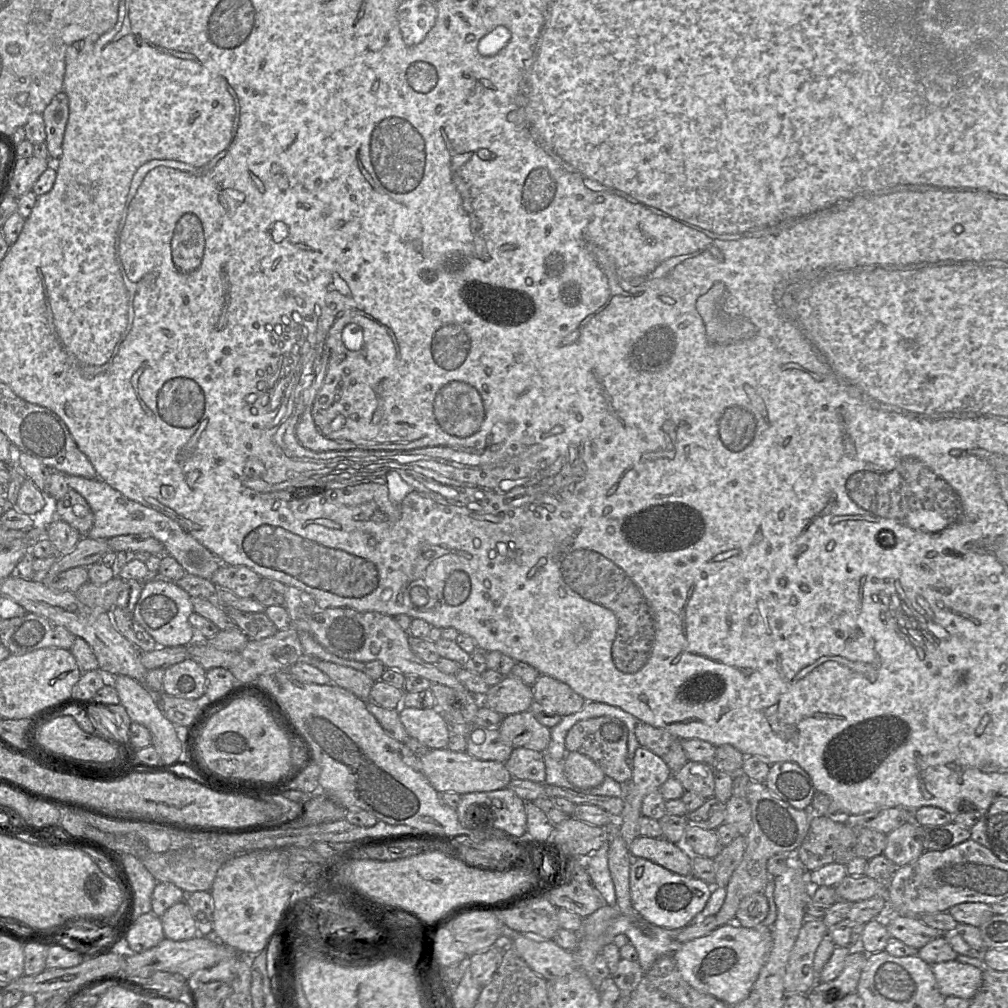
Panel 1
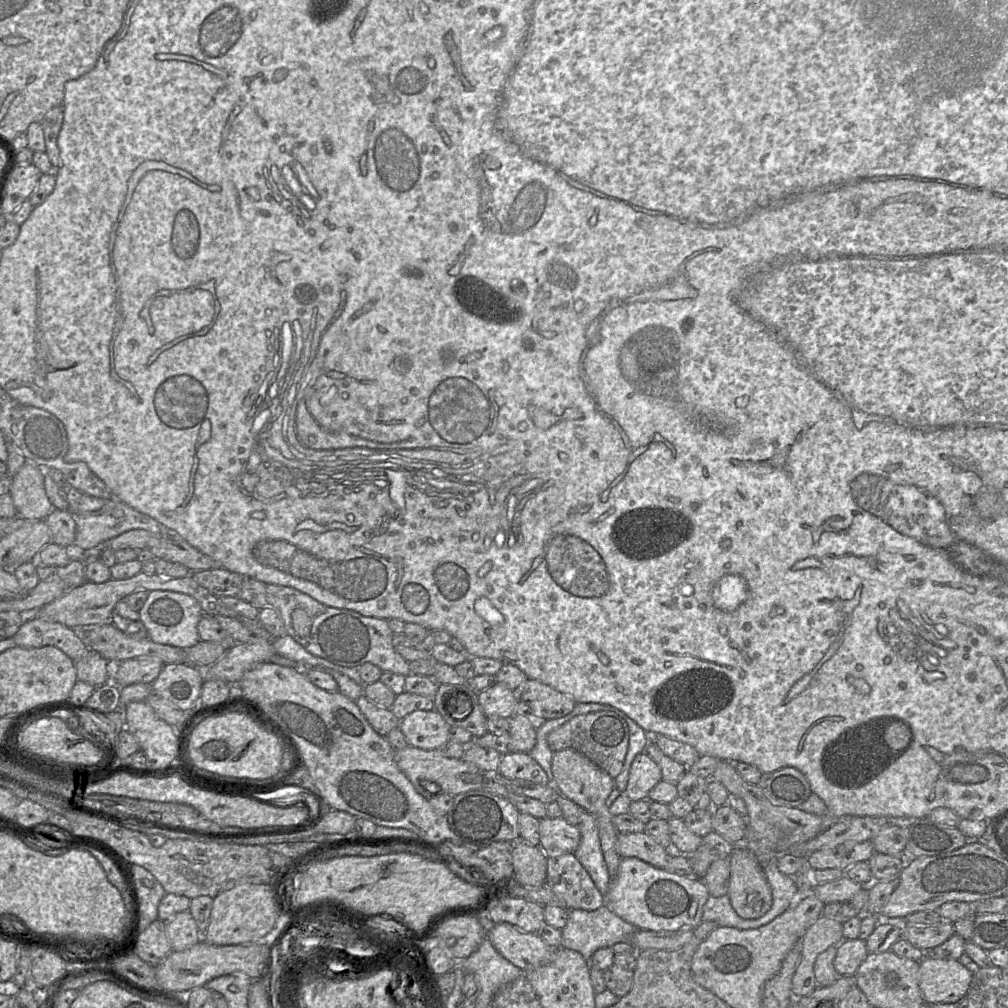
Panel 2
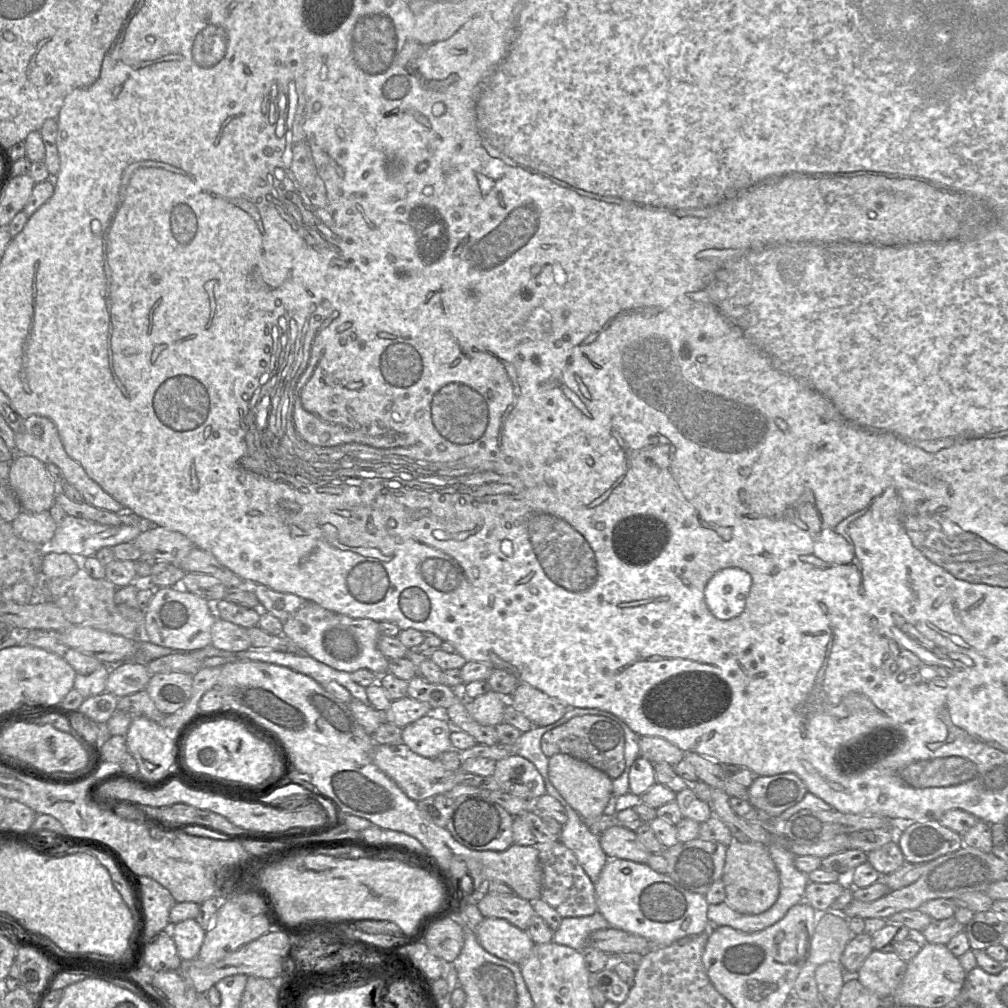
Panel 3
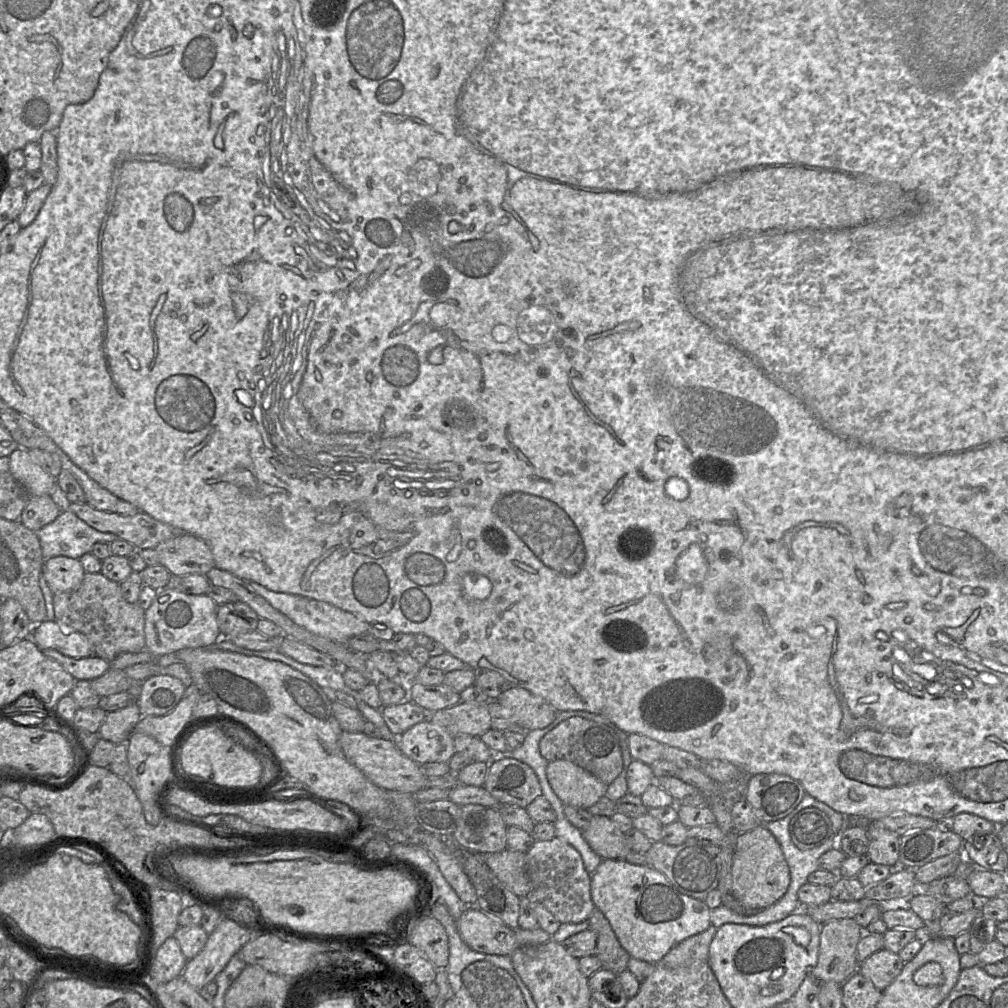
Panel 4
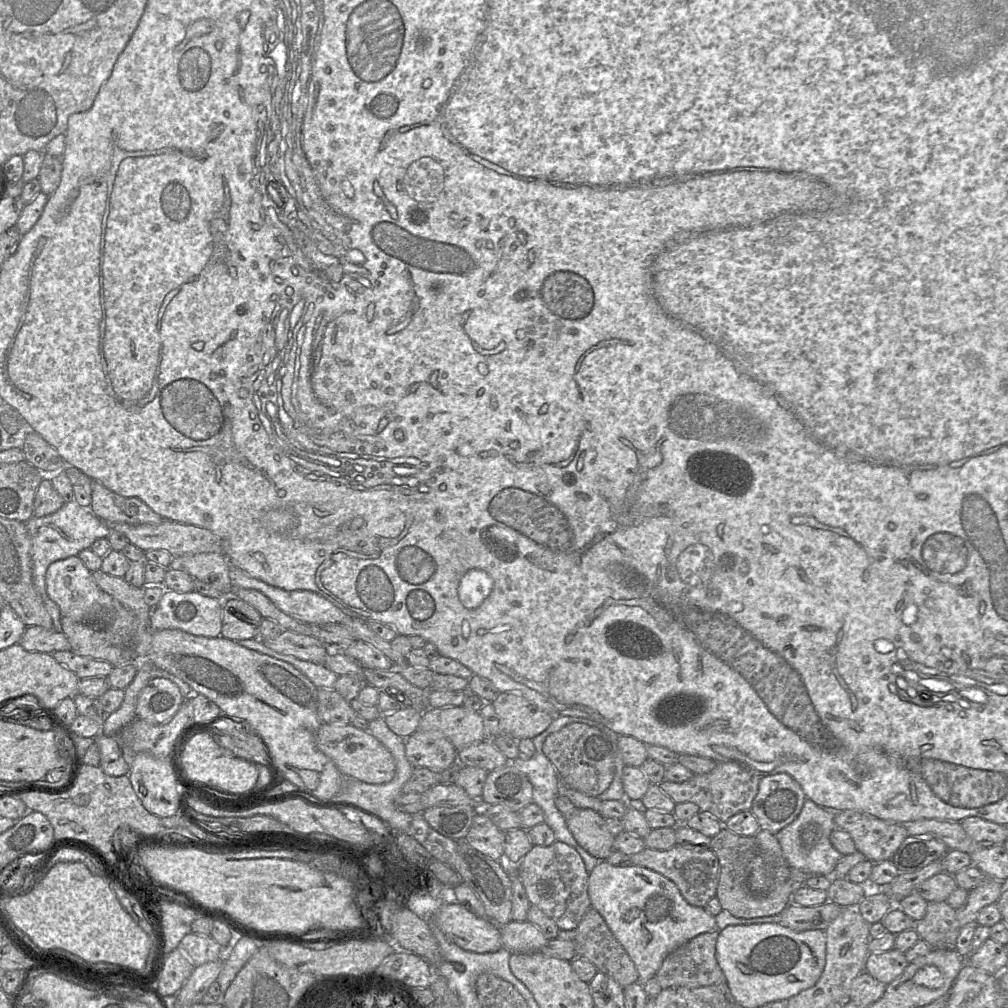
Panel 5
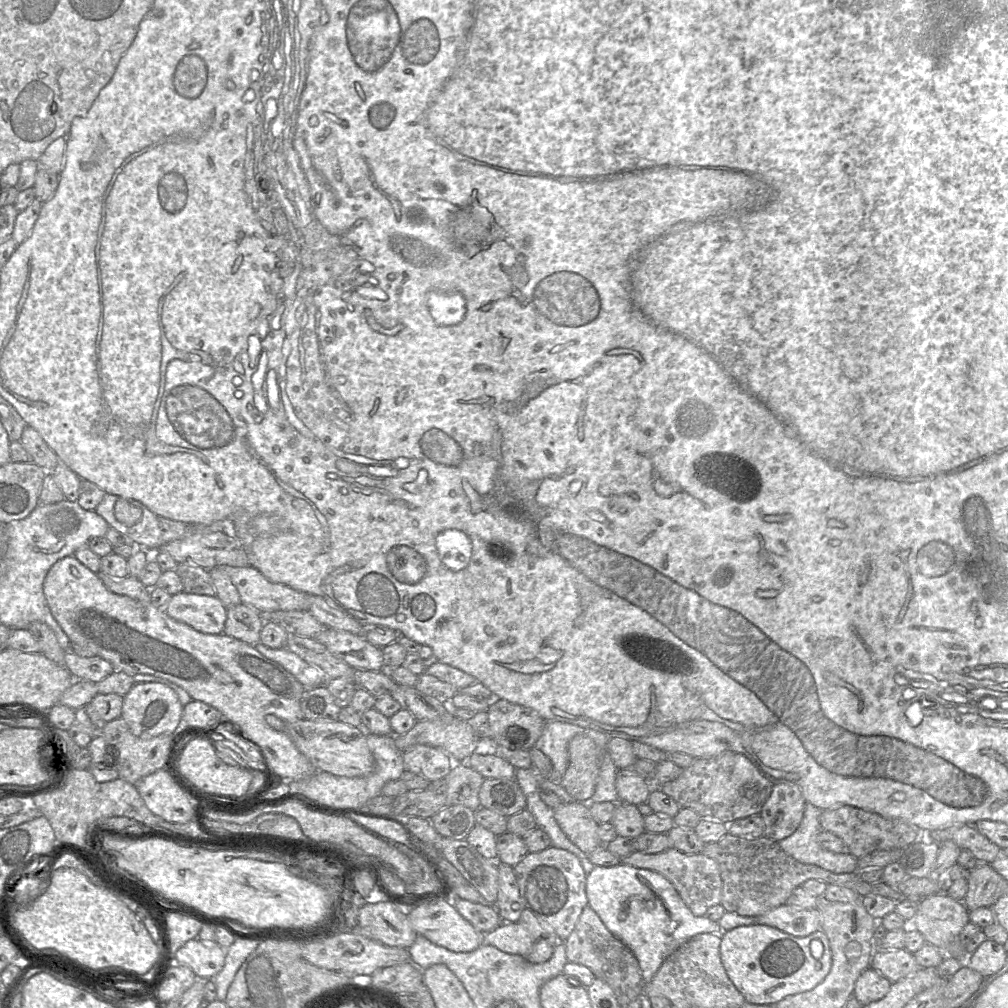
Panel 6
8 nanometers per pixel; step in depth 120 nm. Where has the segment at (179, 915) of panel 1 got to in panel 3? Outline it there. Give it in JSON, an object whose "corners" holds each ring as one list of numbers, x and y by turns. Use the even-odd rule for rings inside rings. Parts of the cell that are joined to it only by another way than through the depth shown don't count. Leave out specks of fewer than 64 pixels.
{"corners":[[187,919,171,925,170,933,183,961,192,961,198,957,206,932,196,919]]}

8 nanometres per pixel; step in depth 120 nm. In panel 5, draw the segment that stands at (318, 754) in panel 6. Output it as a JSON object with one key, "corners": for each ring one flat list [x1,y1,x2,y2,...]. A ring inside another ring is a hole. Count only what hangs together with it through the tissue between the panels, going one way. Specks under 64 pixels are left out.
{"corners":[[322,723,316,734,316,744,346,778,384,784,395,776,396,762,391,752,369,731,356,728,352,724]]}

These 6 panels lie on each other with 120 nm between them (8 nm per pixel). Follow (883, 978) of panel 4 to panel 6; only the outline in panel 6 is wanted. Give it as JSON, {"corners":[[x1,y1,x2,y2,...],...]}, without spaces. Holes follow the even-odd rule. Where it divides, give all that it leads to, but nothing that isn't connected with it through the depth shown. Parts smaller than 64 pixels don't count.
{"corners":[[877,949,871,959,873,969,882,974,890,982,897,982,920,968,914,954,906,949]]}

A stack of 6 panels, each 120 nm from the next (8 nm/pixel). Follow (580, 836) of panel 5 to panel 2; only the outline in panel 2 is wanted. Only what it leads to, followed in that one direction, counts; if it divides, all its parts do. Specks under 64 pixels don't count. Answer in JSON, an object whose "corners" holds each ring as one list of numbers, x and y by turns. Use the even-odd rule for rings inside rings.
{"corners":[[644,832,619,833,616,851,621,858,635,857,664,870,669,860,669,851]]}

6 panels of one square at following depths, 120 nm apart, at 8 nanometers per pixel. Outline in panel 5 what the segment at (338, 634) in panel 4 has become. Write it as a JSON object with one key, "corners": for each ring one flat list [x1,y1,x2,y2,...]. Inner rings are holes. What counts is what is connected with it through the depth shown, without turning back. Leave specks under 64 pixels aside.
{"corners":[[232,568,234,588,258,590,281,611,306,624,343,624,347,616,323,596,308,590,287,591]]}

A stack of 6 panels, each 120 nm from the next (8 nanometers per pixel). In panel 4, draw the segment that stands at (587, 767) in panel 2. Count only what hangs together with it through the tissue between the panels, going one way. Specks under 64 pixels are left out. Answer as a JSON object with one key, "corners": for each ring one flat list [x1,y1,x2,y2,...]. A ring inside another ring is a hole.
{"corners":[[568,760,550,761,546,774,553,791,564,806,587,809,606,793,607,785]]}

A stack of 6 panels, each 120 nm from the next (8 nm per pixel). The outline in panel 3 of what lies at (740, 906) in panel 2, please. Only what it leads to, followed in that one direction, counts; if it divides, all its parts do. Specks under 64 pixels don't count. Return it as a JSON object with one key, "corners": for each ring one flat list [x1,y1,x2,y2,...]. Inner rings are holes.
{"corners":[[733,840,727,847,722,876,726,891,726,903,741,914,757,915,772,907,779,896,778,870,768,848,761,843,742,843]]}

